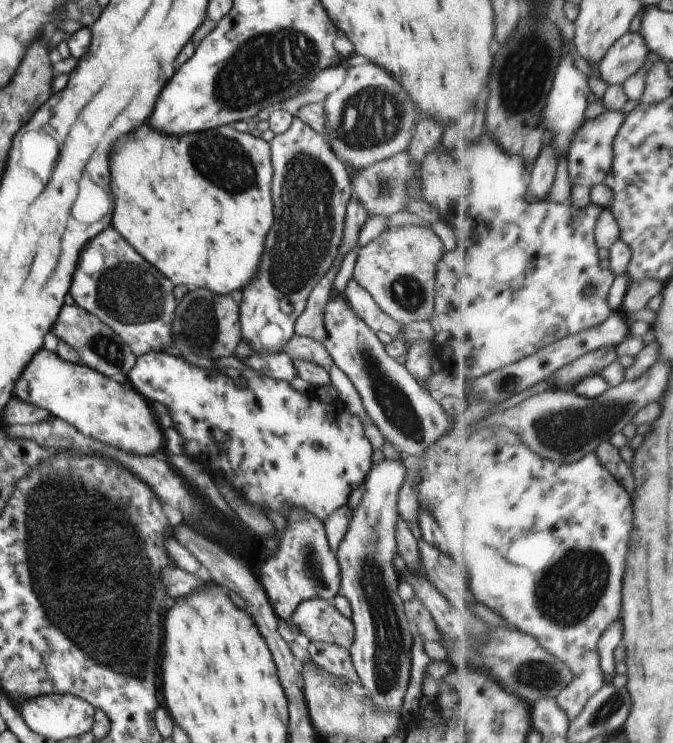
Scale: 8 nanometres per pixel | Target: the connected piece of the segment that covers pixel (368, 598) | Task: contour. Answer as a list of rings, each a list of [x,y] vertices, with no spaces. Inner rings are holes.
[[[403,458],[383,459],[372,466],[364,484],[362,502],[352,510],[348,530],[336,551],[340,566],[339,594],[350,601],[354,638],[349,646],[352,664],[360,684],[370,692],[370,700],[380,712],[397,712],[404,702],[404,693],[412,670],[414,628],[404,612],[404,601],[398,594],[400,574],[392,560],[398,553],[396,524],[397,500],[406,480]]]

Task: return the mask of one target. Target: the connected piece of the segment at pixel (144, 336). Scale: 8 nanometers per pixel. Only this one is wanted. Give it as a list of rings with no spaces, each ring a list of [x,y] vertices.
[[[112,226],[98,234],[98,238],[86,244],[86,250],[80,254],[78,270],[74,272],[74,280],[70,286],[70,294],[74,302],[88,314],[96,316],[104,326],[108,326],[132,349],[135,358],[148,352],[158,352],[172,347],[172,321],[176,316],[178,303],[174,299],[174,284],[168,280],[156,266],[144,260],[138,251],[120,236]]]

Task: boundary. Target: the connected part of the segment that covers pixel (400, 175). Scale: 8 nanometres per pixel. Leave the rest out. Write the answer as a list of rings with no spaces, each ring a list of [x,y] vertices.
[[[406,150],[394,154],[386,160],[374,162],[360,172],[354,172],[354,170],[347,168],[352,187],[351,196],[356,196],[360,200],[367,216],[388,216],[396,212],[406,212],[406,214],[417,214],[429,223],[438,226],[440,219],[438,210],[434,206],[430,206],[423,198],[410,198],[408,196],[408,182],[416,176],[418,167],[418,162]]]

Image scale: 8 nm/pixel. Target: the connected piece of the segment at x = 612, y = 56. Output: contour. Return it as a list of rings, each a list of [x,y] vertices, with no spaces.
[[[641,31],[625,34],[614,44],[601,64],[603,79],[610,86],[625,85],[634,74],[638,74],[646,66],[650,50]]]

